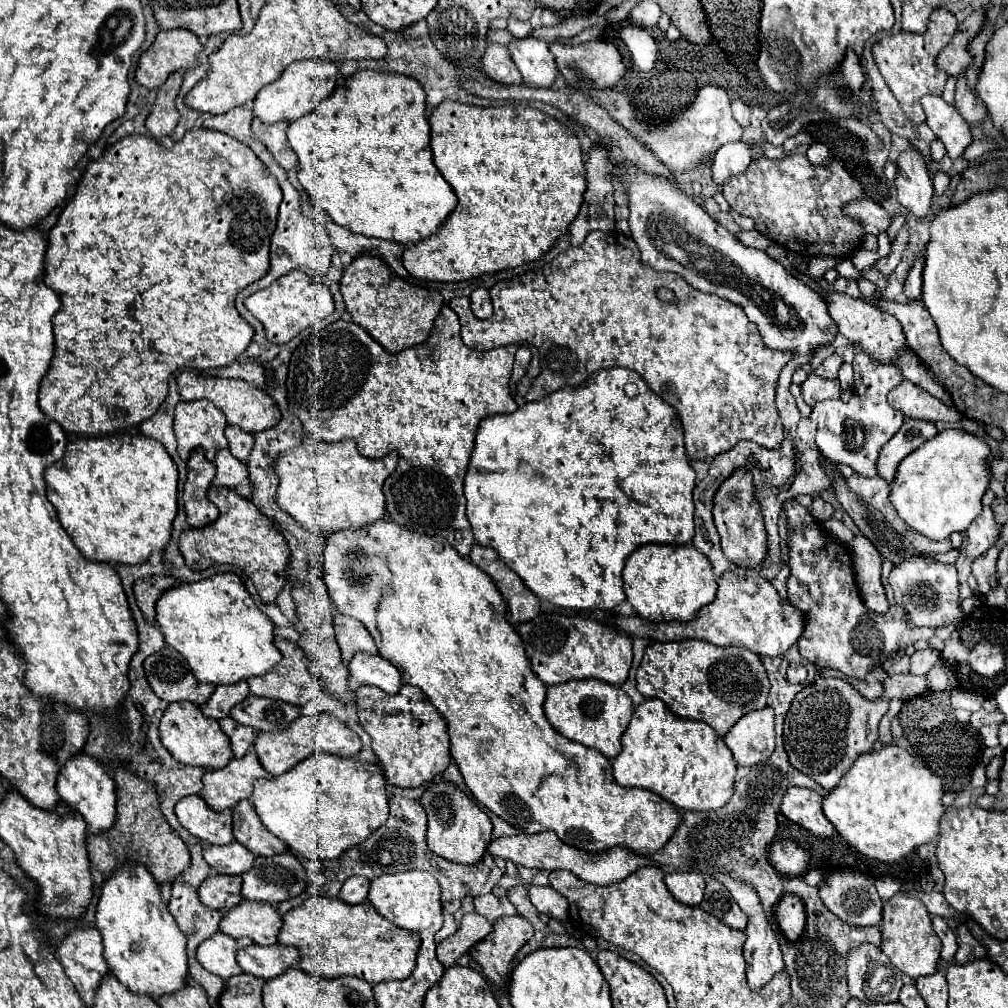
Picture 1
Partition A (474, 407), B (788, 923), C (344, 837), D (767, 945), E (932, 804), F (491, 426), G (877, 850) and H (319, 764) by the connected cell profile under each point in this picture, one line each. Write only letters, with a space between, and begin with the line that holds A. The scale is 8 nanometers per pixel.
A
B
C H
D
E G
F

